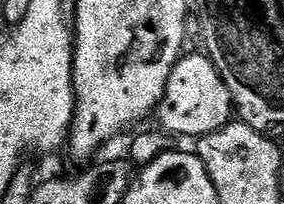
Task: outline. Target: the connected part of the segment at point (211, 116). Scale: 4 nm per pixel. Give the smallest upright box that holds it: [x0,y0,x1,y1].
[156,52,236,140]

